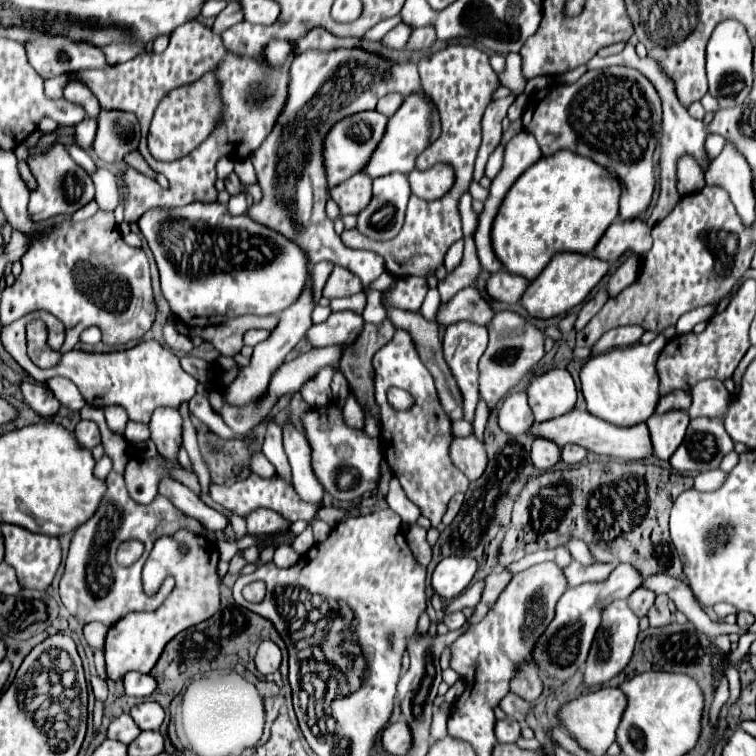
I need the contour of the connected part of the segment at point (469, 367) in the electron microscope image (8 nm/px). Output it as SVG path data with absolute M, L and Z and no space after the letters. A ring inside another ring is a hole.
M455 322L449 324L445 330L445 338L443 338L443 354L445 354L445 362L461 390L463 396L463 420L473 422L473 412L479 400L479 388L477 388L477 362L481 358L481 354L487 348L487 328L485 326L477 326L477 324L469 324L469 322Z

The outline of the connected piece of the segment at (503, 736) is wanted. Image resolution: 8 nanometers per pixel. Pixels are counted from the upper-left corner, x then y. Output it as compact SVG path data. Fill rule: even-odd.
M499 720L495 724L495 736L499 742L517 742L517 738L521 736L521 728L515 720Z

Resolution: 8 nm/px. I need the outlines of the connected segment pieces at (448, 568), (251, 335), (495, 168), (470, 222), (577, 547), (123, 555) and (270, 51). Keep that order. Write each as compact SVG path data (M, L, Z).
M449 556L437 564L433 578L431 578L431 586L441 598L451 600L451 598L457 598L461 592L465 592L465 588L473 580L475 572L477 572L475 558Z
M247 330L245 332L245 336L243 336L243 342L247 344L247 346L255 346L255 344L259 344L261 340L265 340L265 336L269 336L269 332L267 330Z
M499 144L491 156L489 156L489 162L487 162L487 168L485 168L485 176L489 180L493 180L493 176L501 170L501 164L503 164L503 144Z
M469 192L465 196L461 196L459 212L461 212L461 218L463 218L463 234L465 234L465 238L473 238L473 234L477 230L477 218L479 218L479 214L471 206L471 194Z
M571 540L571 542L569 542L569 552L571 552L573 560L577 560L577 562L581 562L581 564L585 564L585 566L589 566L589 564L595 562L589 546L587 546L585 542L581 542L581 540Z
M129 540L121 544L121 548L117 550L117 562L123 566L131 566L141 558L141 554L143 554L143 544L139 540Z
M273 40L269 46L267 46L267 58L269 58L269 64L273 68L279 68L287 62L287 58L295 52L293 46L289 46L289 42L281 42L281 40Z

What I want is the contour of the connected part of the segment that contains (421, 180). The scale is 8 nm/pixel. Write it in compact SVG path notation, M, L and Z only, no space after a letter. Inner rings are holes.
M435 164L425 172L413 170L407 174L407 178L413 196L423 200L437 200L449 190L449 184L453 184L453 168L447 164Z

